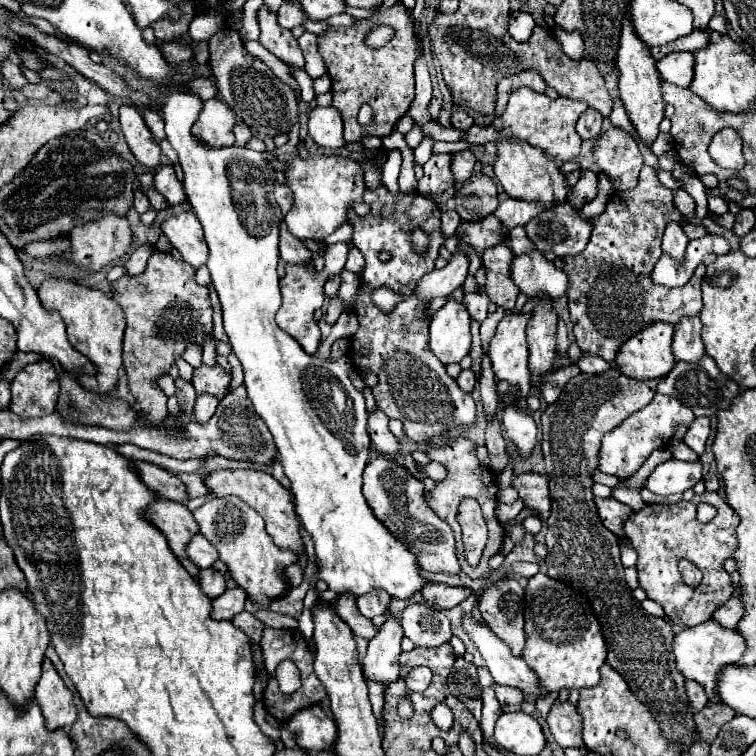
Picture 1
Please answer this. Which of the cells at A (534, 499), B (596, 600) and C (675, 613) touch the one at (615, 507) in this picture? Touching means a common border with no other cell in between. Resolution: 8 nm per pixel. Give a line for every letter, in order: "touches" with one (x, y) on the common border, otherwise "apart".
A: apart
B: touches (603, 522)
C: touches (624, 523)

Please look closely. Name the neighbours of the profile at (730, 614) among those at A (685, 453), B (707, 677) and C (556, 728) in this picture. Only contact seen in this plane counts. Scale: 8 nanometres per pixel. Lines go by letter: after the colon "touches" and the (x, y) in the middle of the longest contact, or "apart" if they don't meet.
A: apart
B: touches (723, 626)
C: apart

